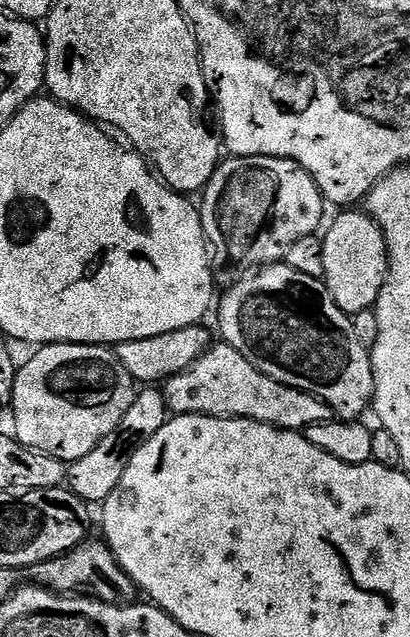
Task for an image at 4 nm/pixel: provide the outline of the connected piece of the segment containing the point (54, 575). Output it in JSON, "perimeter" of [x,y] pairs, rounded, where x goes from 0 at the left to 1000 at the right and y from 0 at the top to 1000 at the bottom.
{"perimeter":[[[210,848],[171,868],[156,868],[151,874],[129,874],[100,887],[71,889],[66,904],[80,911],[73,914],[83,920],[124,925],[151,934],[224,937],[229,943],[273,950],[327,948],[339,937],[334,917],[290,890],[290,884],[276,874],[276,867],[254,848],[227,848]]]}

